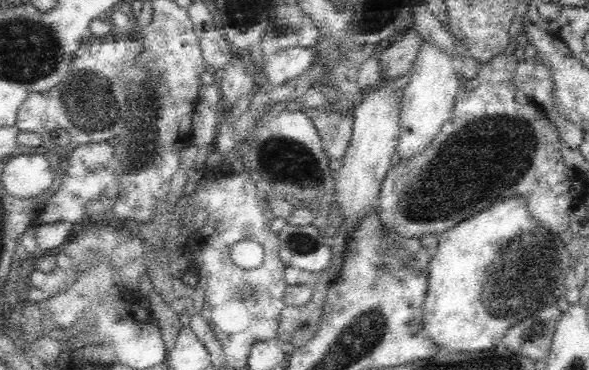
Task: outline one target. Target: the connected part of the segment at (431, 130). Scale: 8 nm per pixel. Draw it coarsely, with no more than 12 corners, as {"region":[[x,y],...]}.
{"region":[[423,40],[400,99],[399,159],[451,117],[452,56]]}

